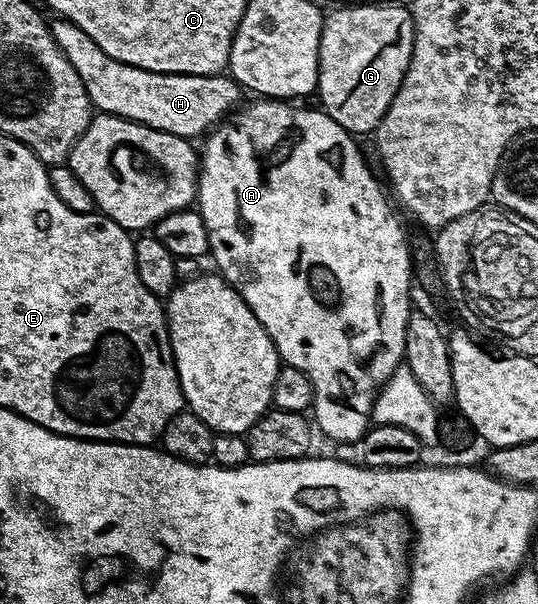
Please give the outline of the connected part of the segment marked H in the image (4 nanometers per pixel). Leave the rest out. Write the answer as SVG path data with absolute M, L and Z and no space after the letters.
M62 16L54 20L56 22L50 23L53 40L69 64L77 68L77 76L81 76L81 84L85 84L85 92L89 92L91 105L96 111L115 114L118 118L140 122L154 130L195 140L195 137L198 139L218 126L240 105L241 87L226 73L193 76L149 72L145 68L113 60L113 56L105 53L77 24Z

